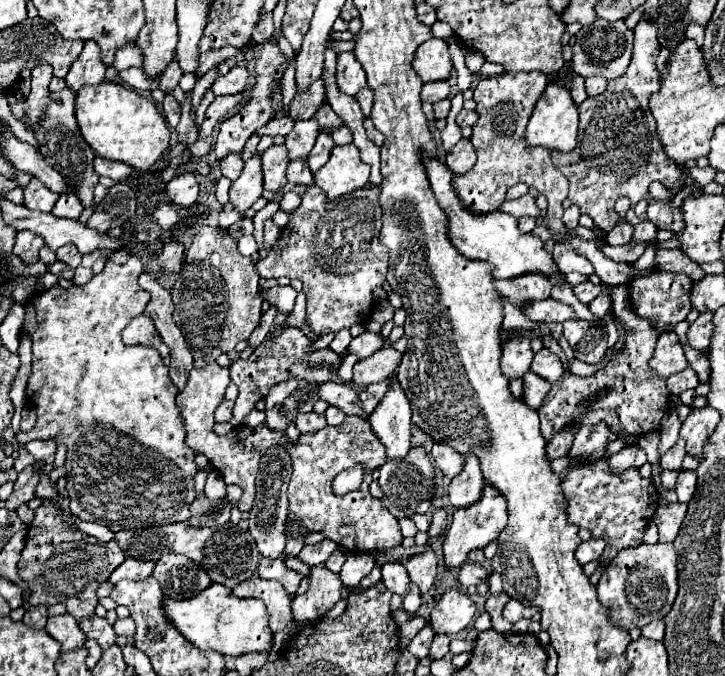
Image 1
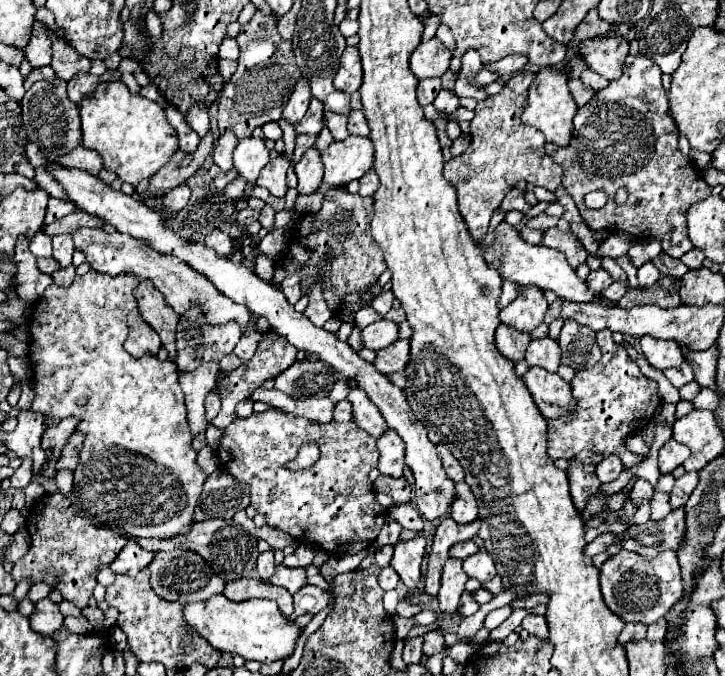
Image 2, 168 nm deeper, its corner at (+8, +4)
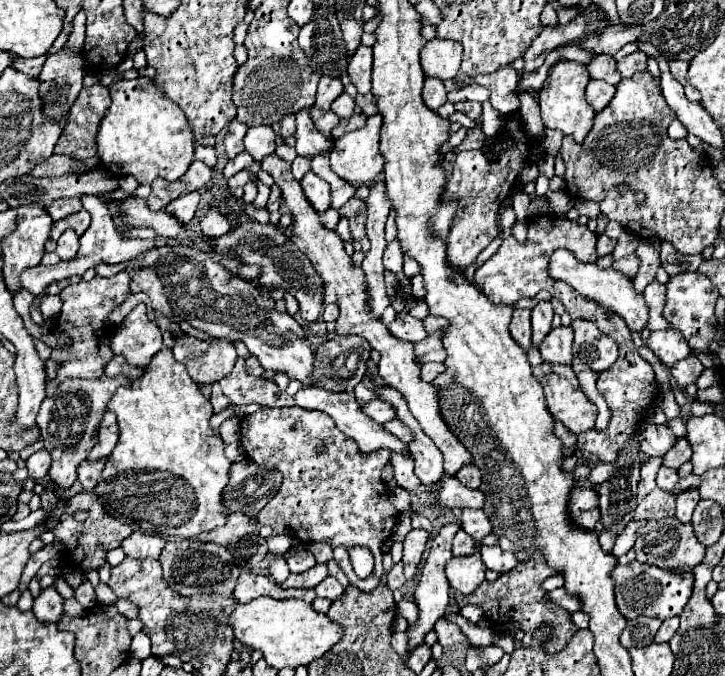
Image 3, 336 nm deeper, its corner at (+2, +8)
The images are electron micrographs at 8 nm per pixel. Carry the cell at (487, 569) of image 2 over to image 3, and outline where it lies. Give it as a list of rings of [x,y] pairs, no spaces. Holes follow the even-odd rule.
[[[498,545],[482,547],[480,555],[482,555],[482,561],[484,561],[486,569],[492,569],[496,573],[506,573],[506,571],[510,571],[518,563],[514,553],[510,555],[510,551],[502,551]]]

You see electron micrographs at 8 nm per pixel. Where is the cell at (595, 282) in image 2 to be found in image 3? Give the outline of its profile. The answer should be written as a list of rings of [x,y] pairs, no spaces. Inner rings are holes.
[[[636,255],[622,257],[622,259],[618,259],[618,261],[612,263],[612,269],[620,271],[622,275],[626,275],[626,277],[632,279],[636,275],[636,271],[638,271],[638,259],[636,259]]]

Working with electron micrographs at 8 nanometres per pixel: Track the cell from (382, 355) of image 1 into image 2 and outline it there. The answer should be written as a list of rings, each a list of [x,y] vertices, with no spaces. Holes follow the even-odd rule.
[[[398,339],[396,343],[384,347],[374,361],[374,367],[384,373],[392,375],[396,371],[404,371],[408,363],[408,353],[410,353],[410,339]]]

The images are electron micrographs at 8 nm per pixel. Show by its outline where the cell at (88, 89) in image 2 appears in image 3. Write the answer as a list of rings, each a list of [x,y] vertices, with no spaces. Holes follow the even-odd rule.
[[[102,83],[84,87],[72,105],[68,125],[54,145],[54,153],[76,157],[90,167],[98,165],[100,159],[96,153],[96,131],[108,105],[110,95]]]

